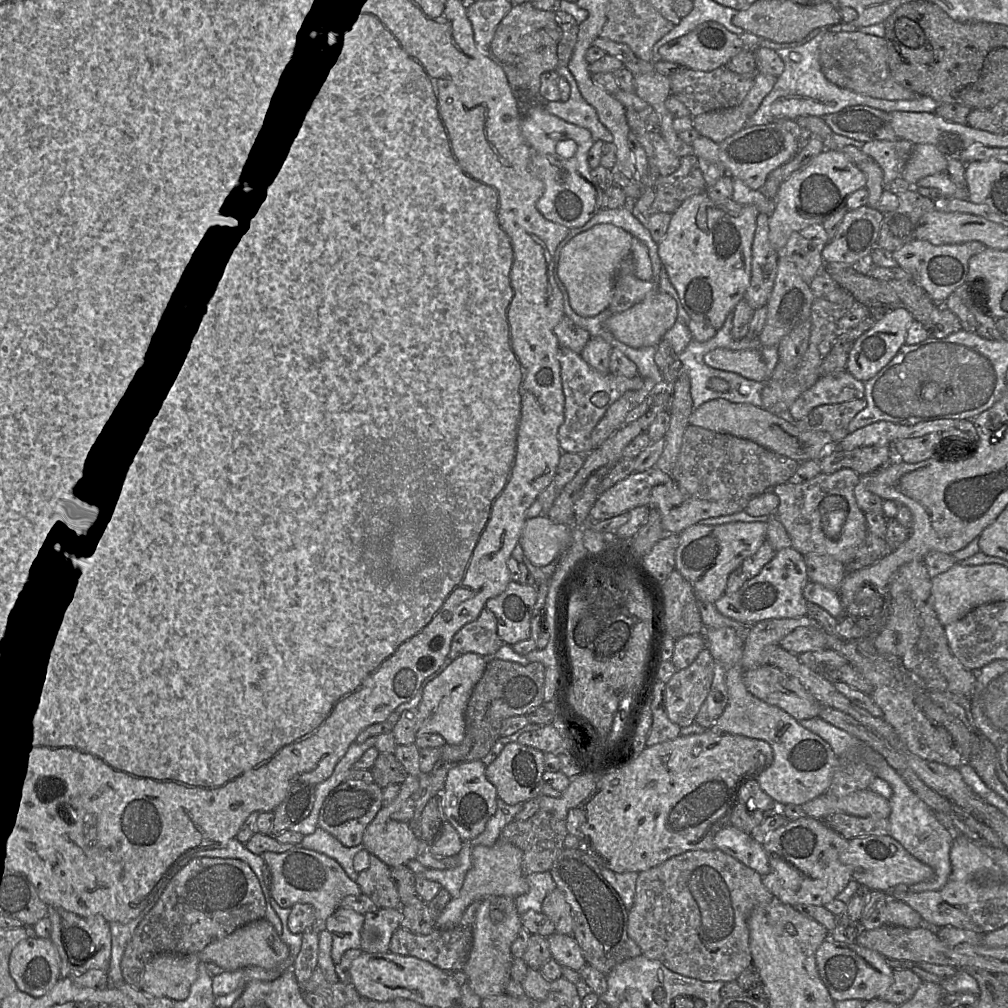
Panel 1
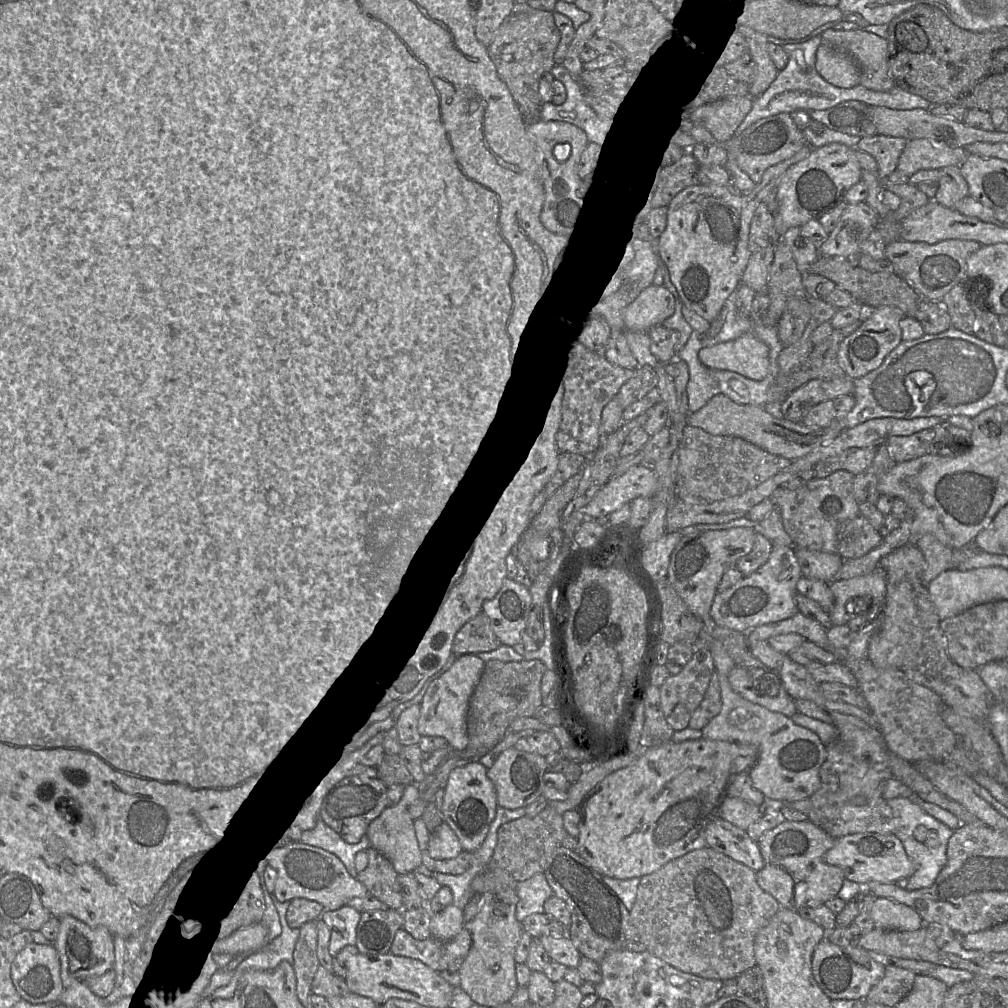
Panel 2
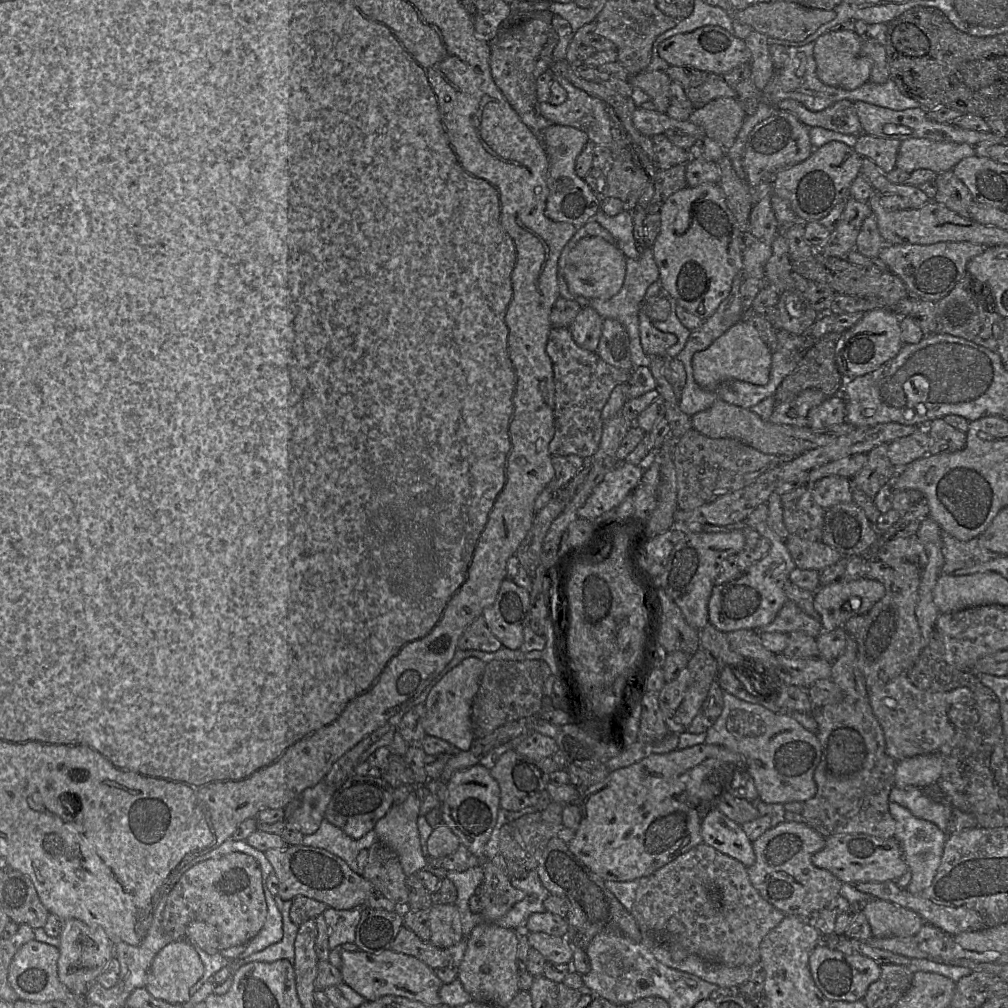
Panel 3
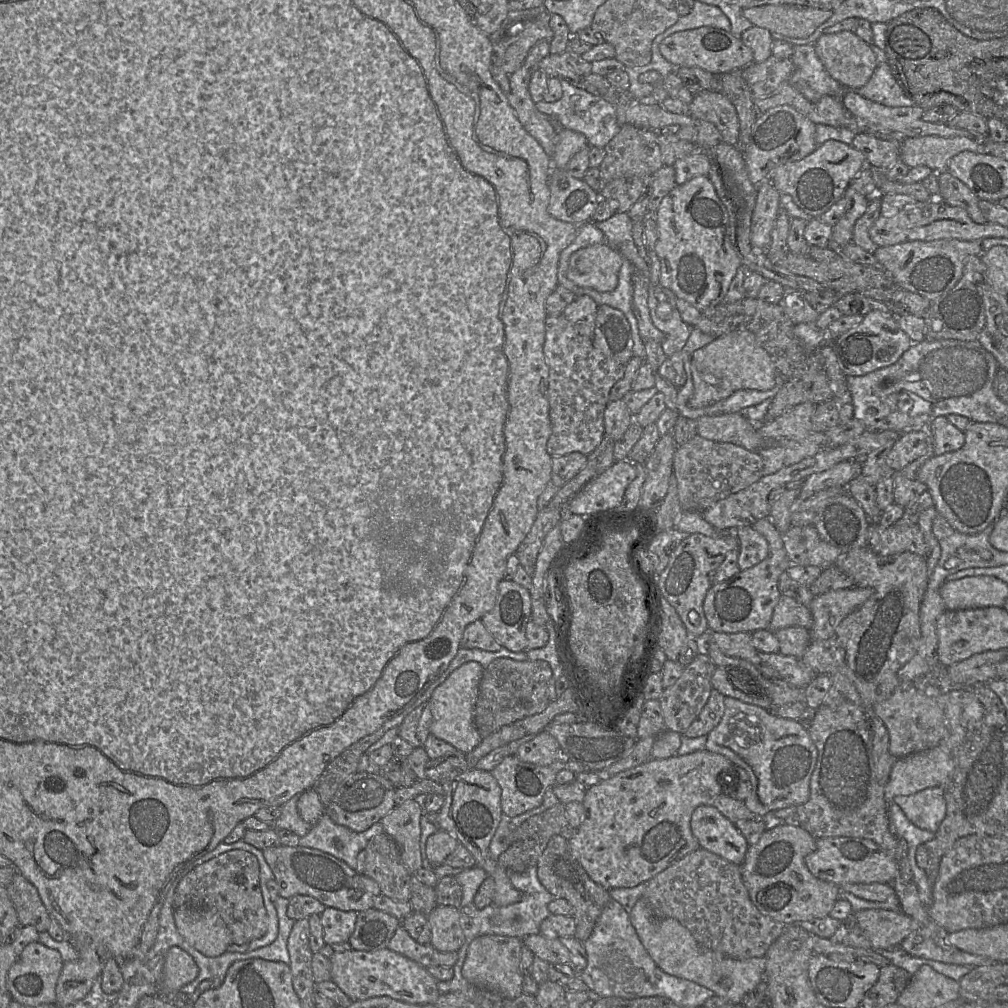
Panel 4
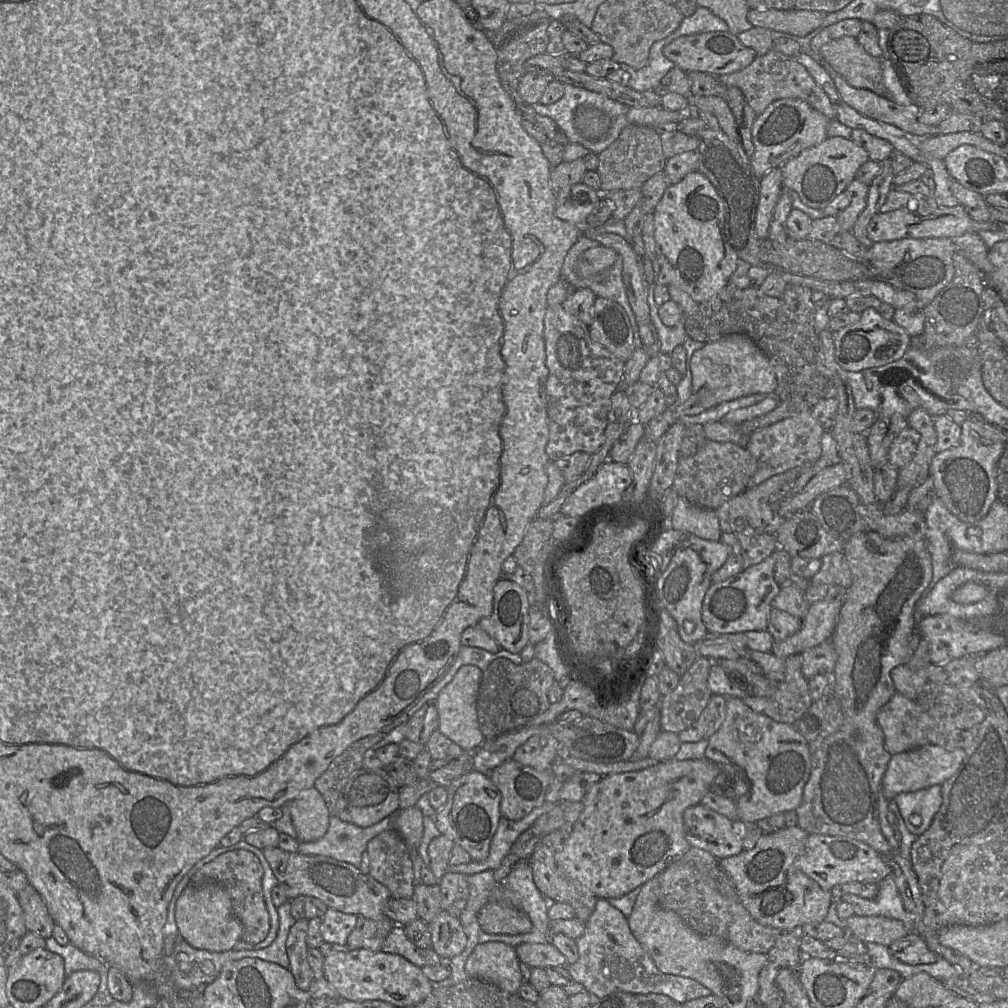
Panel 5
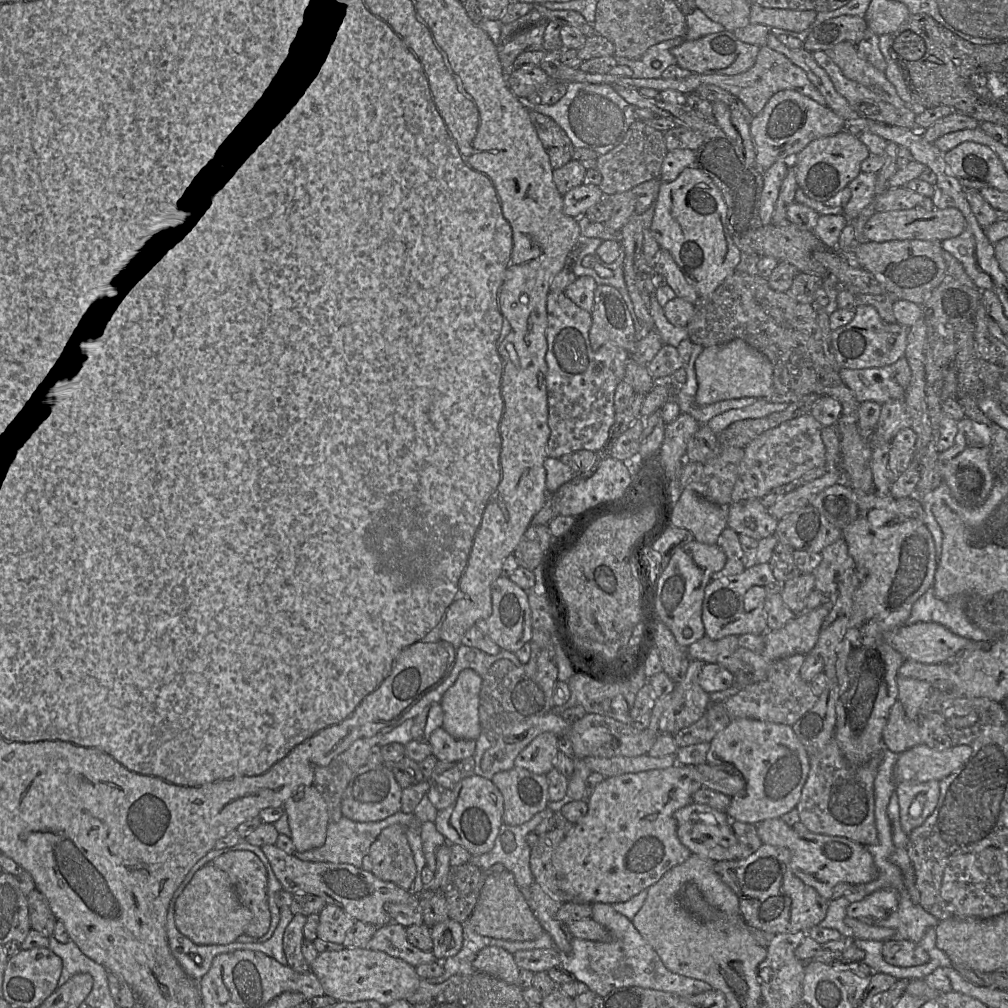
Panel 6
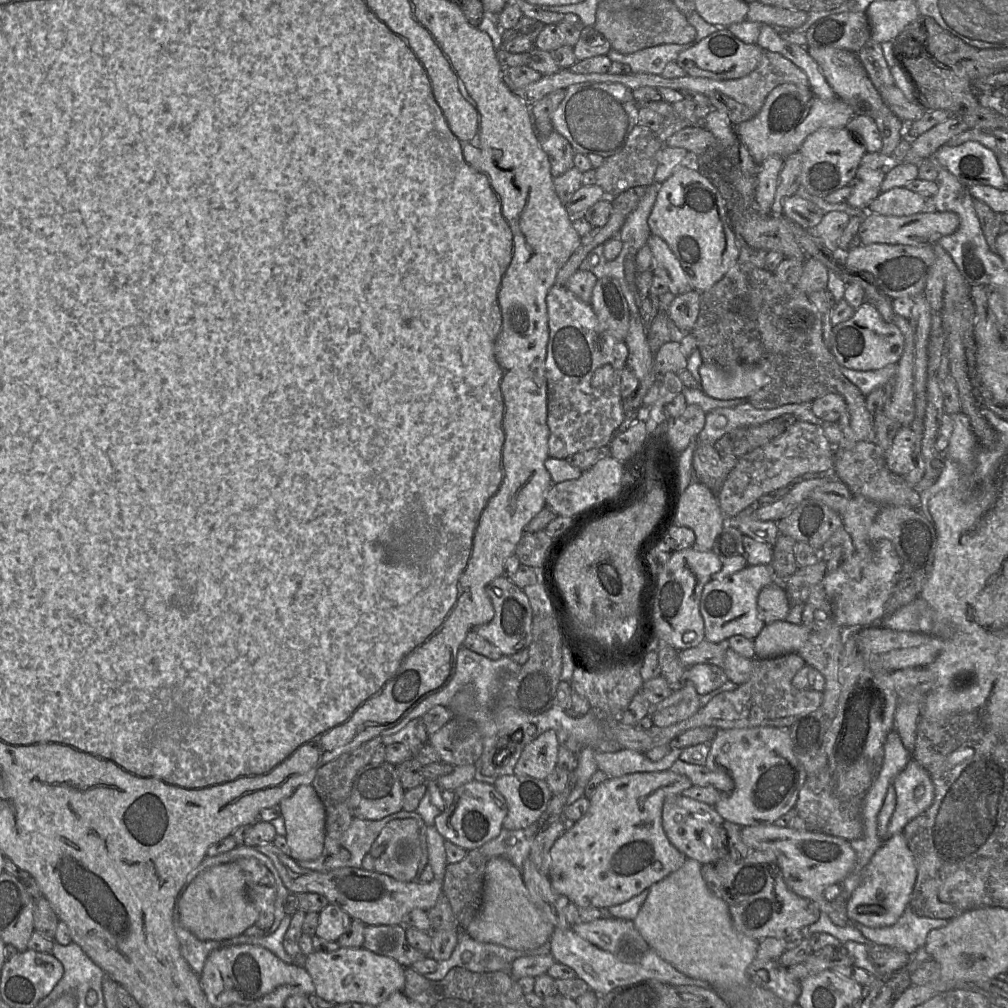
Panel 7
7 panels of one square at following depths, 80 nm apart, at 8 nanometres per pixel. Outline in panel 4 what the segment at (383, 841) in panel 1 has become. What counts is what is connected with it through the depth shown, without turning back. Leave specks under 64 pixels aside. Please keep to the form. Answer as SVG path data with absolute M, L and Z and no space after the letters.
M412 799L395 806L379 822L384 833L398 845L402 860L412 875L423 867L420 850L422 814L422 808L415 799Z

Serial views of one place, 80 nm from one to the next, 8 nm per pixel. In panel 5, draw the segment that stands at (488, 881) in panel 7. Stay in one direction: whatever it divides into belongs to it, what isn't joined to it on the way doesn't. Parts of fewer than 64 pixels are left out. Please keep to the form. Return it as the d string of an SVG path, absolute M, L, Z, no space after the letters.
M487 902L479 910L477 920L481 929L489 934L520 935L532 930L526 913L497 902Z

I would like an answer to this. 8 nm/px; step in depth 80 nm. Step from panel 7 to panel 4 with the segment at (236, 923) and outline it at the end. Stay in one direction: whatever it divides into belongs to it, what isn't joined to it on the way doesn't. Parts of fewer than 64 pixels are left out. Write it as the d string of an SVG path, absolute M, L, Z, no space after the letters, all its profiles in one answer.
M179 907L173 913L179 933L205 956L222 955L232 944L231 932L216 912L203 908Z

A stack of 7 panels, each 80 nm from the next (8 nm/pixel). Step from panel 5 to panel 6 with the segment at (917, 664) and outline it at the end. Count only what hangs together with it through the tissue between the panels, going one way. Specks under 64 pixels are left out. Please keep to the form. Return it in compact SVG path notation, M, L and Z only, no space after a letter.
M897 674L898 701L903 705L907 717L916 720L923 703L934 689L929 683Z

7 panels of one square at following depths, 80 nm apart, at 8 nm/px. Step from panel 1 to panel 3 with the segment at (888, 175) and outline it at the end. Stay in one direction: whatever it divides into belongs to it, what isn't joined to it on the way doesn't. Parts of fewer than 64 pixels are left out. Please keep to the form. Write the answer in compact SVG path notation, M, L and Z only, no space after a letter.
M861 133L853 149L863 158L872 160L878 168L888 173L896 167L896 159L901 145L898 139L885 139Z

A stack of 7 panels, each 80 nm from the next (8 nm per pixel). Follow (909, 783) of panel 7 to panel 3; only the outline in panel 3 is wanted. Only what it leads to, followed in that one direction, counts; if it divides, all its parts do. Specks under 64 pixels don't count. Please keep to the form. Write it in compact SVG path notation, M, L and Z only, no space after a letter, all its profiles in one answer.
M896 786L891 789L889 800L907 808L915 817L929 821L947 833L953 810L948 801L935 801L921 788Z

